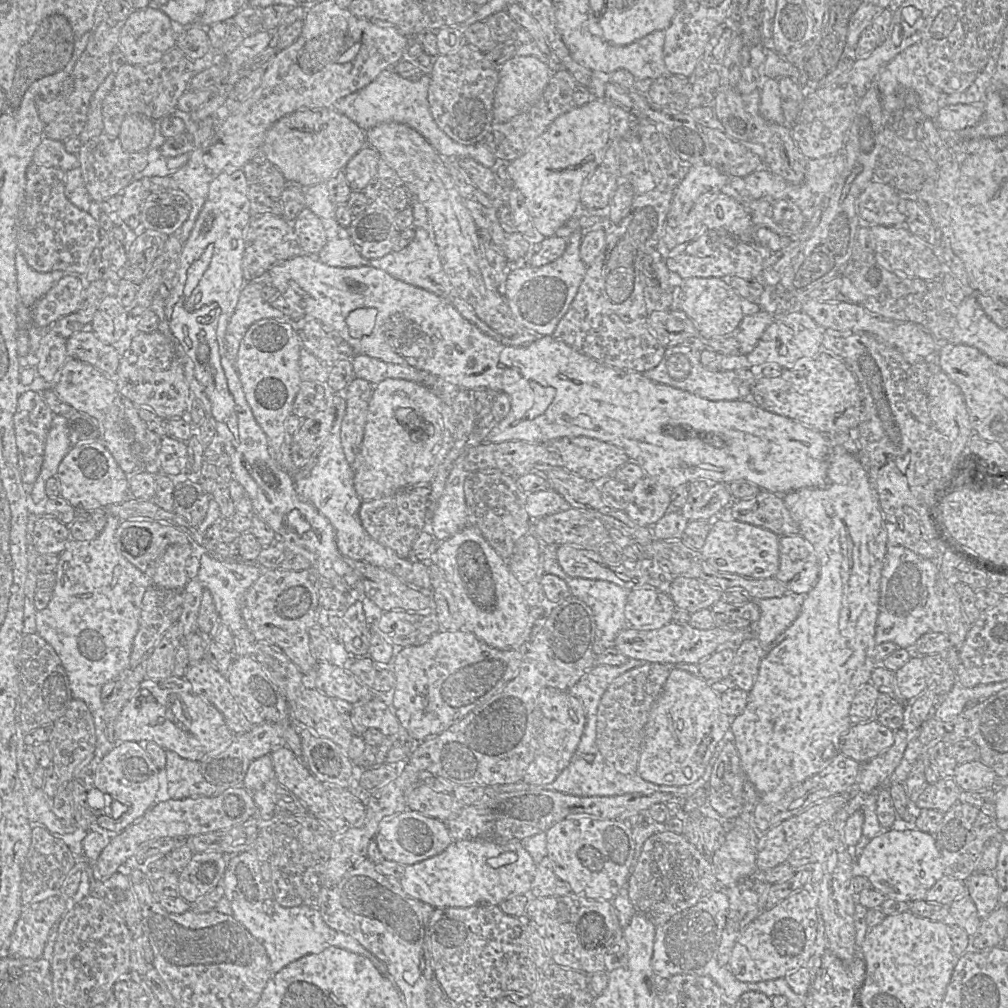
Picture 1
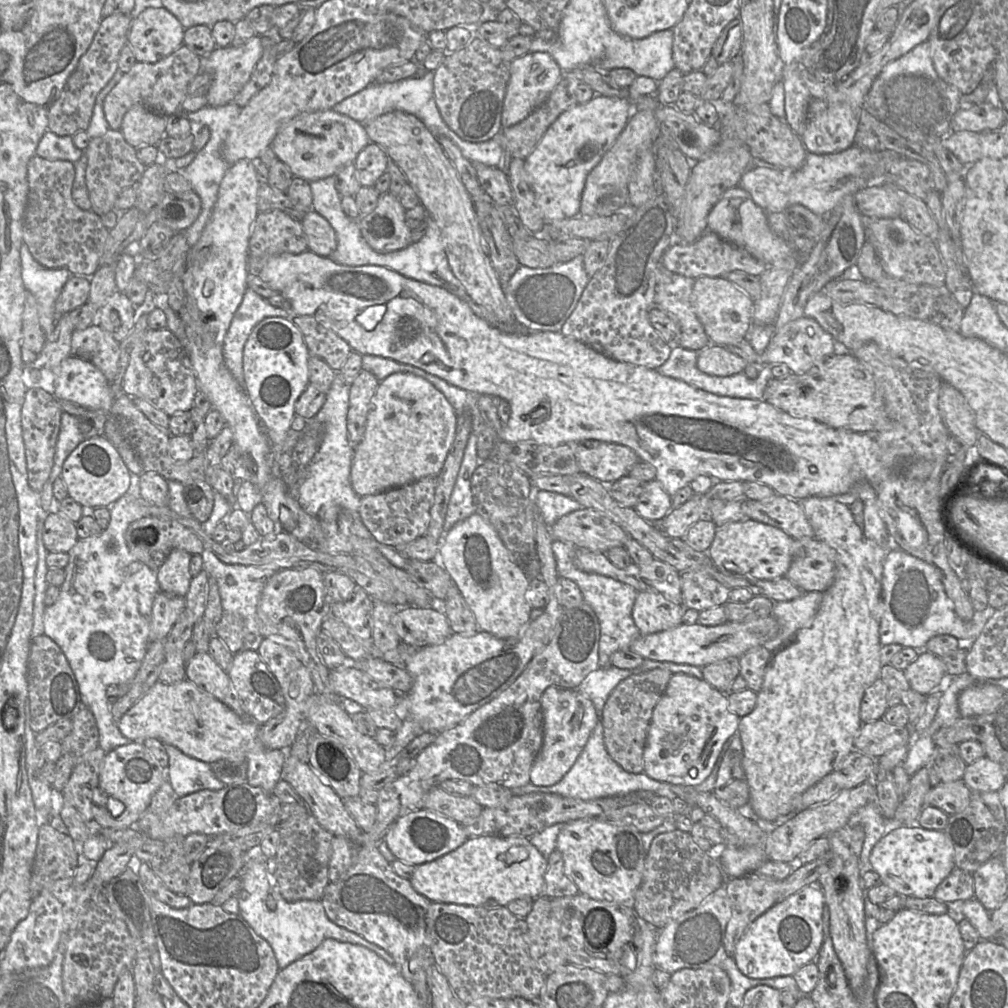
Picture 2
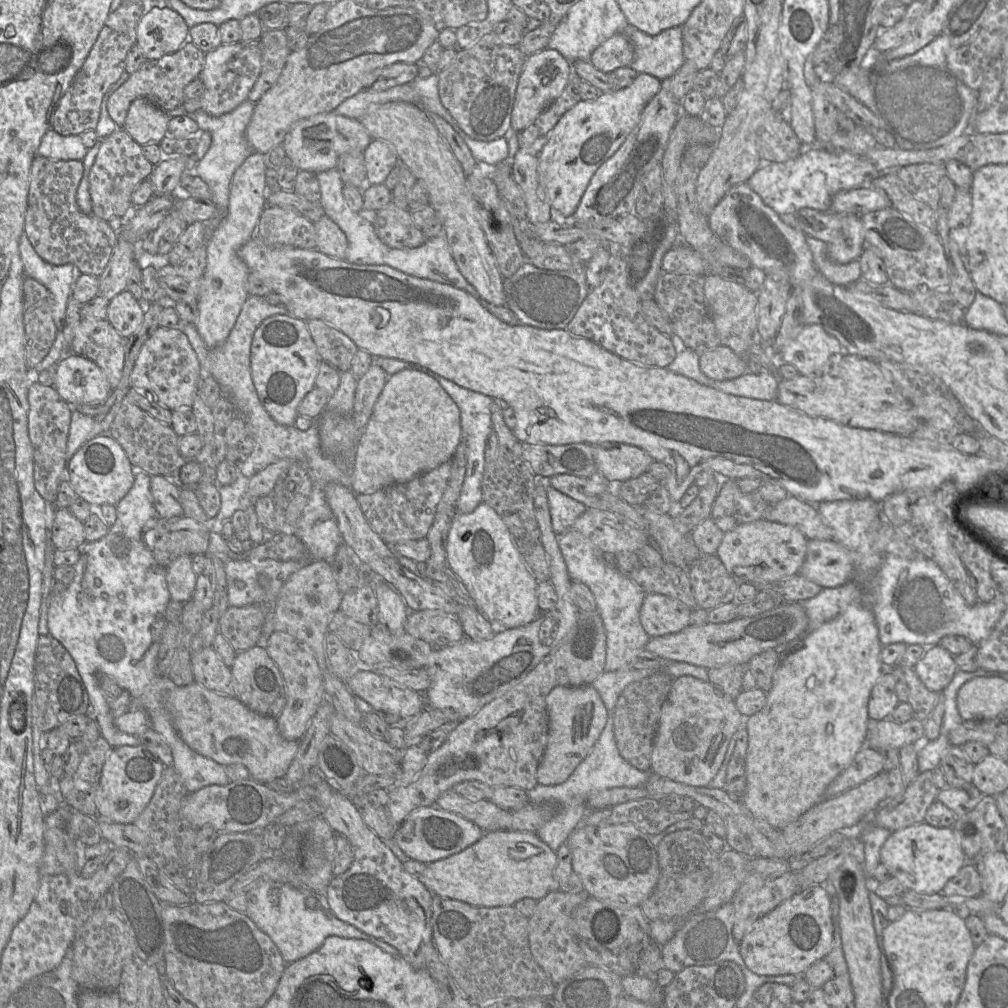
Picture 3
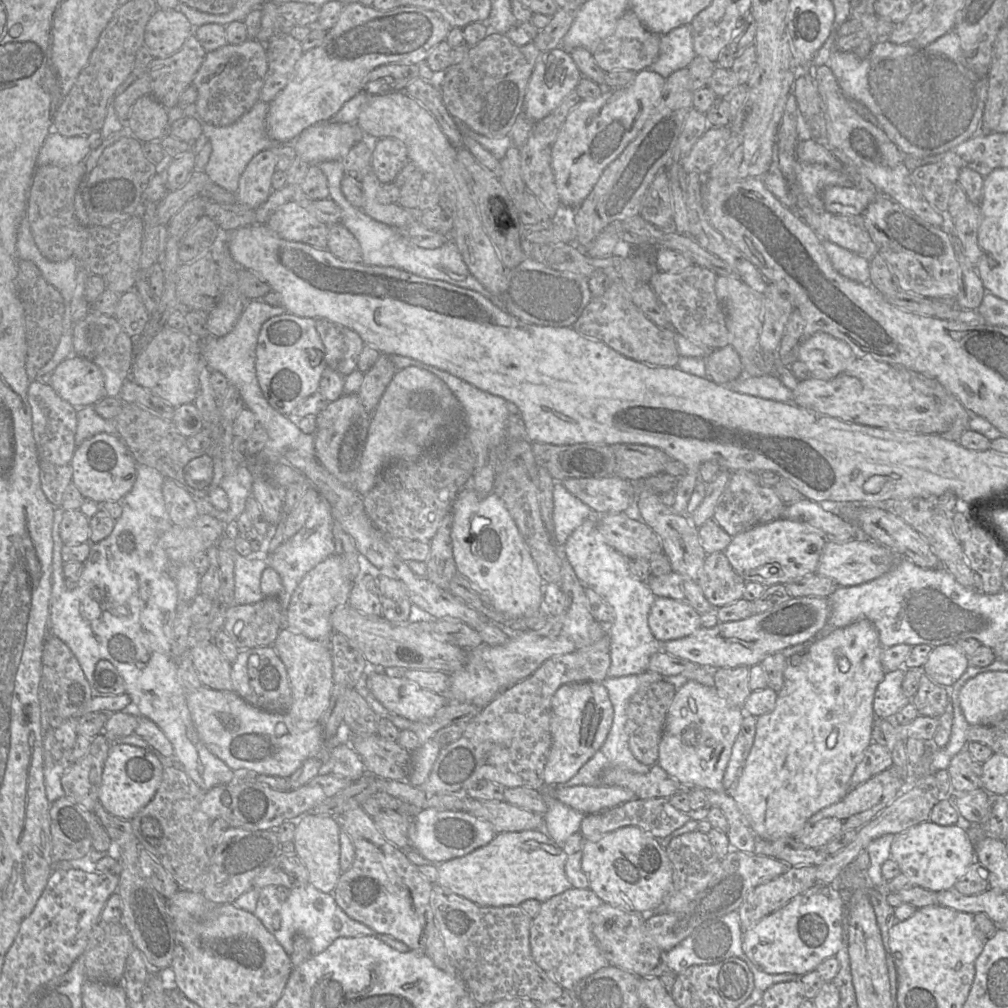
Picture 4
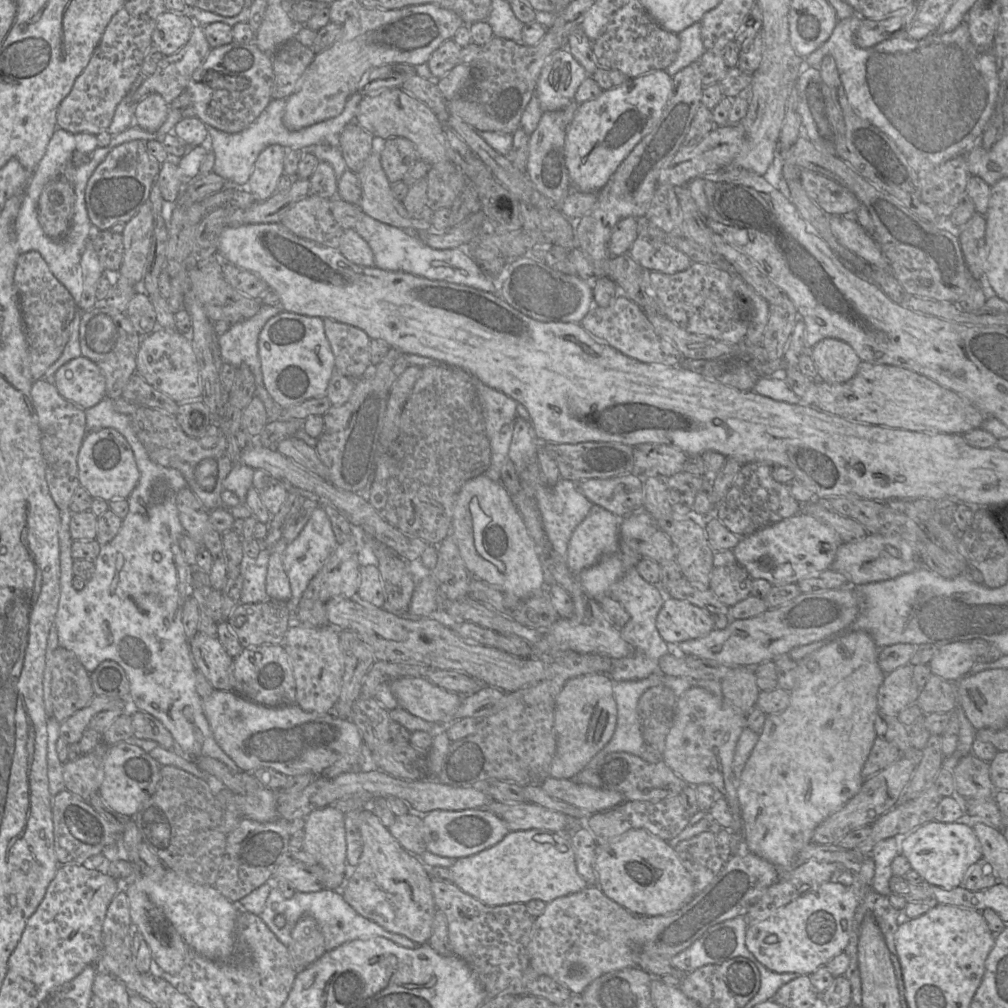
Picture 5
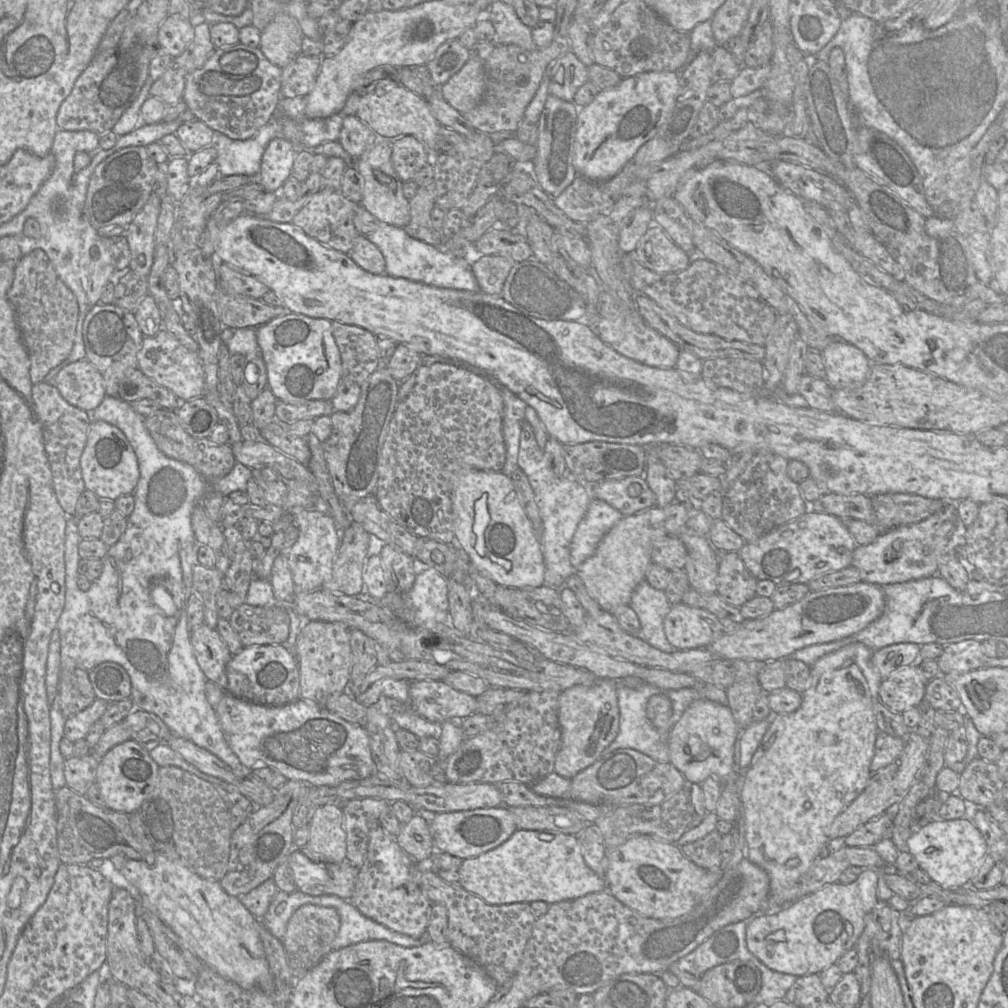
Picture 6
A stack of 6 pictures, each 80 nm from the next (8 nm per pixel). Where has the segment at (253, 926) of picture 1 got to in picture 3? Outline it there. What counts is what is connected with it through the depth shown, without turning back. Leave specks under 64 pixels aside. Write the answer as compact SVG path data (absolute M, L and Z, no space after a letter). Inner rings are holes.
M263 882L245 893L245 895L247 897L247 910L245 914L261 931L270 937L287 965L319 949L325 939L330 936L366 940L375 944L393 957L400 956L400 952L388 943L370 936L356 927L336 918L328 905L325 893L315 893L312 890L297 888L294 889L294 887L290 885L282 885L274 882ZM274 889L279 890L279 904L277 906L272 905L270 901L270 896ZM308 896L315 896L319 899L321 902L320 908L317 910L308 909L305 903Z

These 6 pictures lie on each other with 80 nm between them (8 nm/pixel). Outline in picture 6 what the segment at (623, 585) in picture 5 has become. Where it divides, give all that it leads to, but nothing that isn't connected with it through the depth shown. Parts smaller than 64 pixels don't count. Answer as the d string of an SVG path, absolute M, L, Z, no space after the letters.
M646 579L636 586L630 600L641 624L635 636L666 653L676 650L664 632L664 618L671 606L665 590L654 588Z

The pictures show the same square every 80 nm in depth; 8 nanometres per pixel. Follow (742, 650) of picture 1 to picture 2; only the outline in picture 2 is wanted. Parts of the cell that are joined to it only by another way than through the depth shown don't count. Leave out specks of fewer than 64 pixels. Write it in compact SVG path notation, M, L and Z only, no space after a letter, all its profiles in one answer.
M758 645L749 649L739 658L740 676L745 679L747 687L756 693L762 687L771 653L764 646Z

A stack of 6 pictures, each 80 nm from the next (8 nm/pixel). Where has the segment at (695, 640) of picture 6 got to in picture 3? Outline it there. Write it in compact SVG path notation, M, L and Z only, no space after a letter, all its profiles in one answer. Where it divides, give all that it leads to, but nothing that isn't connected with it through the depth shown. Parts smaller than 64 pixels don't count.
M647 593L640 609L640 621L652 637L677 633L690 625L692 609L677 599Z

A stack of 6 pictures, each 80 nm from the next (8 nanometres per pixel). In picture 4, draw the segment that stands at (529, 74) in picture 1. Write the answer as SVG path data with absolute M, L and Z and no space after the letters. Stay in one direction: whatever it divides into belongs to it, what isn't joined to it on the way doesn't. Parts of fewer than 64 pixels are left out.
M562 47L542 52L536 60L527 85L523 111L534 122L543 119L555 110L571 91L576 89L582 77L570 53Z

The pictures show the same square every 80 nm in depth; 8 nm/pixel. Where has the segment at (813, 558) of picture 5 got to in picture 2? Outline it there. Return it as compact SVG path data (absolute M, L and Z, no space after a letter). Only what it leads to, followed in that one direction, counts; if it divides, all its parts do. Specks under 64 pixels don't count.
M745 518L717 527L707 554L716 568L726 575L769 580L786 575L792 561L793 541L779 528Z

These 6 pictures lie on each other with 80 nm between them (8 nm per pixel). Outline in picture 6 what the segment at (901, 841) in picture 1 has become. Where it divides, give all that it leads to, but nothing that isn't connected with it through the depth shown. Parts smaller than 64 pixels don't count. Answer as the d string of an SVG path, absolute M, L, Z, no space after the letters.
M937 818L917 825L907 841L907 852L915 857L919 868L924 870L933 882L943 888L958 888L969 885L988 854L988 848L972 820Z

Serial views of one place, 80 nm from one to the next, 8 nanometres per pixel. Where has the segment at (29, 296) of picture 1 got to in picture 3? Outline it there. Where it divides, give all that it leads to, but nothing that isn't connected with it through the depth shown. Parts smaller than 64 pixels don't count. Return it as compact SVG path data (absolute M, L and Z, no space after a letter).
M25 233L20 237L18 248L25 277L39 281L53 295L52 317L57 331L63 331L67 305L72 297L74 279L80 276L80 271L70 263L52 265L44 261L36 253Z

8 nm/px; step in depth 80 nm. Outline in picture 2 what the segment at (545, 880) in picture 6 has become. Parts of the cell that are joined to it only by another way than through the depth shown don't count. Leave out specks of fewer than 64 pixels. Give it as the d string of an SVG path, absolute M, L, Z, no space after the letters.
M475 836L453 851L415 866L409 881L431 902L497 908L518 898L542 895L547 865L547 858L526 837Z

